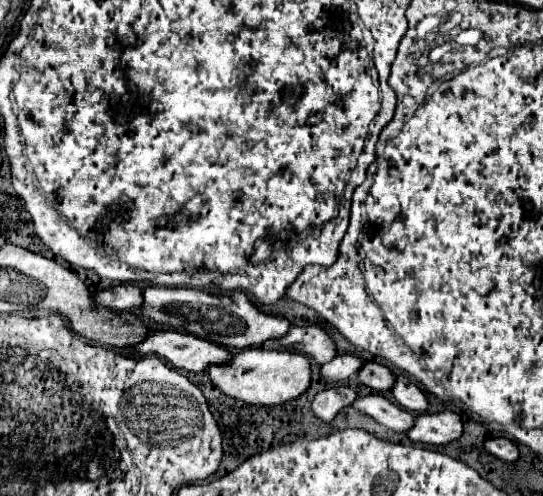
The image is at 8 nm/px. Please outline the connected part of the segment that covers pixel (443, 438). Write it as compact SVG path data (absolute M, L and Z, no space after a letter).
M437 412L437 414L421 414L417 424L407 432L413 442L443 446L457 440L463 432L463 424L459 414L455 412Z

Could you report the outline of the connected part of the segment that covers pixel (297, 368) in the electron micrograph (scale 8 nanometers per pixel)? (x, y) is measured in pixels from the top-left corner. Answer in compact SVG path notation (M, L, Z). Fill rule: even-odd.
M249 348L239 352L231 364L209 368L213 384L237 400L249 404L283 404L299 398L311 384L311 366L307 356L295 352L277 352L265 348Z

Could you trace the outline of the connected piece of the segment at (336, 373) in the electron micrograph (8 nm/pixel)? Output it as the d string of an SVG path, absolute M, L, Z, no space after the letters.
M345 354L345 356L335 356L329 364L321 366L321 374L329 380L347 380L349 376L357 374L363 366L363 360L353 356L353 354Z

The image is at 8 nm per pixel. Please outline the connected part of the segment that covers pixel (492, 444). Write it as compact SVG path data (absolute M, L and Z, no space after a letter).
M491 438L485 442L487 452L491 452L493 456L497 456L503 462L517 462L519 460L519 448L515 442L507 440L507 438Z

